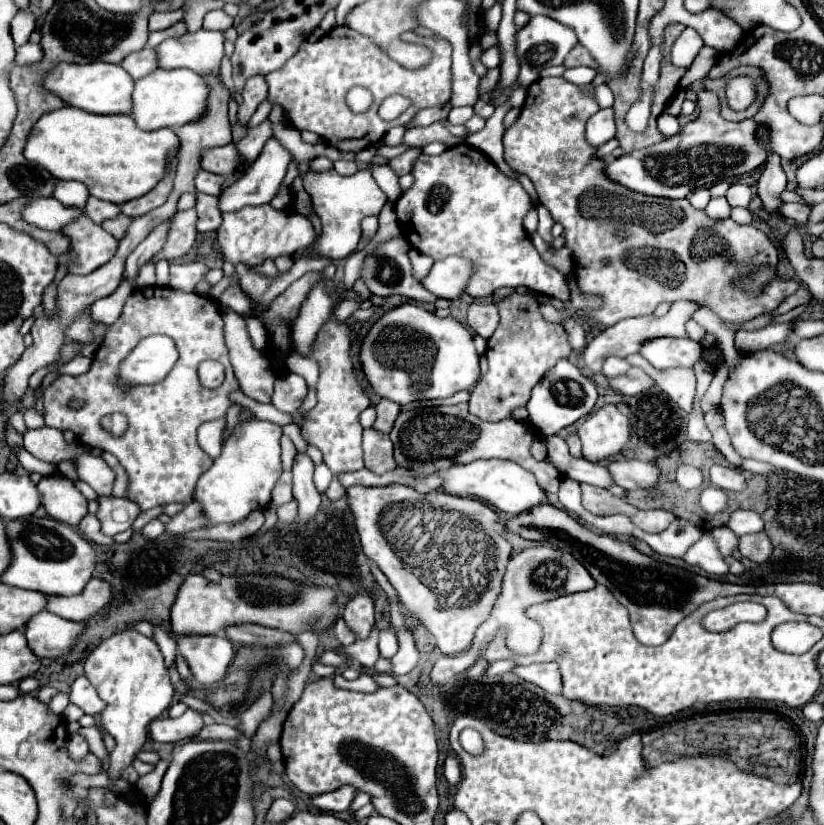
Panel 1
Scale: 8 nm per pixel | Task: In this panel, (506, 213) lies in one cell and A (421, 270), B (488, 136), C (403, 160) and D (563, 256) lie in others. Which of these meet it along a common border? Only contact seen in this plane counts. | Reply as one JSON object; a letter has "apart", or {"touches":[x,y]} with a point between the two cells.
{"A":{"touches":[423,253]},"B":{"touches":[490,160]},"C":{"touches":[414,162]},"D":{"touches":[543,258]}}

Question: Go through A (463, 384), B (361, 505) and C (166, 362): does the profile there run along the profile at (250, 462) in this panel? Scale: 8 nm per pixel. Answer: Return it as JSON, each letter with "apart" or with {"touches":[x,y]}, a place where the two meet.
{"A":"apart","B":"apart","C":"apart"}

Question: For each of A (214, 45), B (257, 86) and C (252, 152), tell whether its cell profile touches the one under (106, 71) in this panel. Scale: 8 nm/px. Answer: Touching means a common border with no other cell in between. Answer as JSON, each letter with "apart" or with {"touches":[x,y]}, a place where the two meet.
{"A":"apart","B":"apart","C":"apart"}

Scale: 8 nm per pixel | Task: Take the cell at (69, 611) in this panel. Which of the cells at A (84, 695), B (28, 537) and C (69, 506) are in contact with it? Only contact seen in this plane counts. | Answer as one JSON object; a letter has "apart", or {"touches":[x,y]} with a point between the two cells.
{"A":"apart","B":{"touches":[70,595]},"C":"apart"}

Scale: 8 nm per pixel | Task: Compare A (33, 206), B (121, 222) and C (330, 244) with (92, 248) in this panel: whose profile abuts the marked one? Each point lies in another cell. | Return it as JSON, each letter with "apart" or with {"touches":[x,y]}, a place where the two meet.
{"A":{"touches":[72,221]},"B":{"touches":[108,232]},"C":"apart"}

